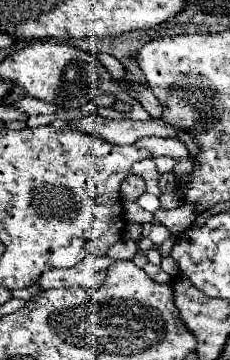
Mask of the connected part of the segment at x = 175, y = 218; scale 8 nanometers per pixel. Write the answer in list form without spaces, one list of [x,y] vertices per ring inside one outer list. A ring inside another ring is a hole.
[[[183,203],[181,207],[171,209],[171,211],[157,211],[155,219],[161,221],[173,235],[179,235],[179,233],[187,231],[195,223],[197,207]]]

